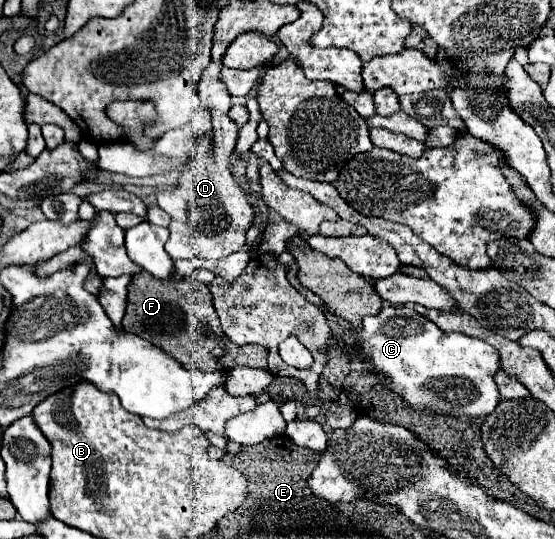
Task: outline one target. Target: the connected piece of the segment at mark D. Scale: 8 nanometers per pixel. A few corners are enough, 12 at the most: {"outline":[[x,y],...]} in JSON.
{"outline":[[220,63],[200,81],[212,131],[178,187],[158,191],[170,215],[166,253],[222,259],[254,221],[230,161],[238,125]]}

